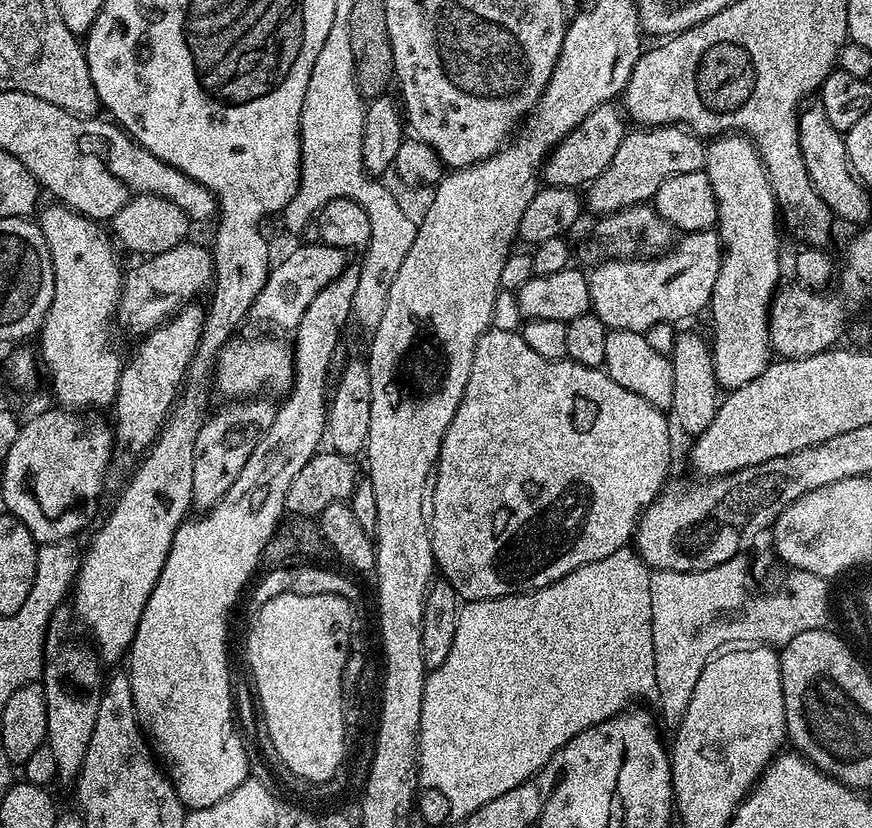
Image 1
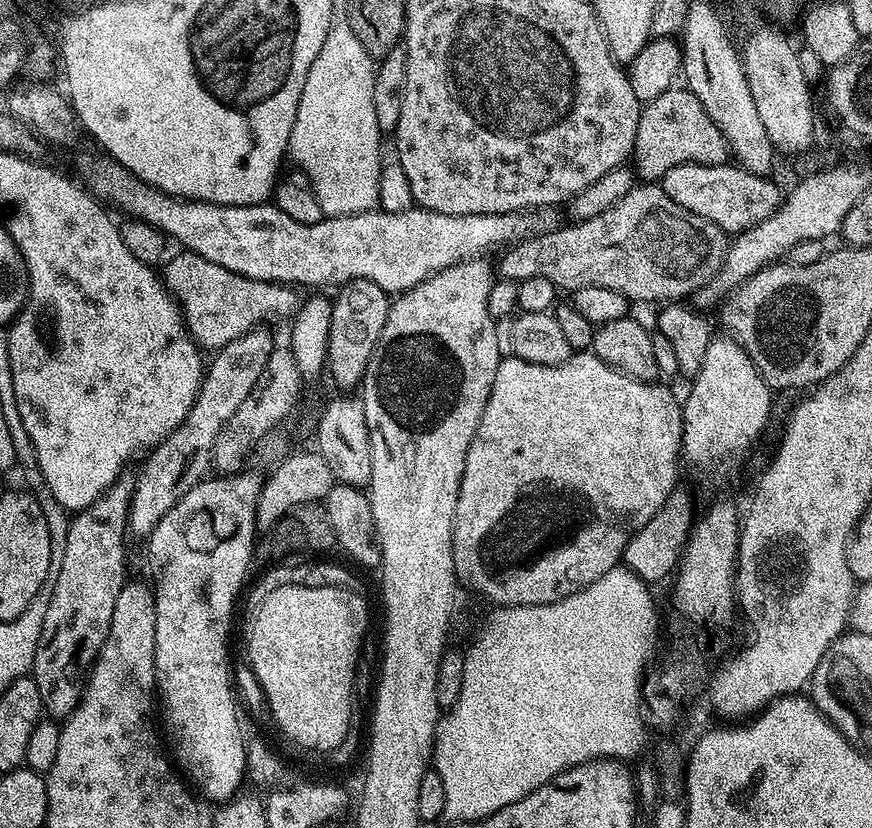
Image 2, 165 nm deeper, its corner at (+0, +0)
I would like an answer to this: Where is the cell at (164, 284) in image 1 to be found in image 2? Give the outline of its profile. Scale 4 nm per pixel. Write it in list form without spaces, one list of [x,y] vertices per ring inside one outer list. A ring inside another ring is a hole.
[[[187,250],[177,253],[172,261],[169,259],[163,265],[162,279],[164,287],[171,292],[184,313],[184,325],[188,327],[189,336],[201,349],[215,350],[226,346],[234,342],[234,338],[242,338],[247,332],[268,322],[264,320],[287,321],[295,317],[302,303],[301,297],[296,297],[295,287],[234,274],[234,270],[206,262],[206,258]]]

